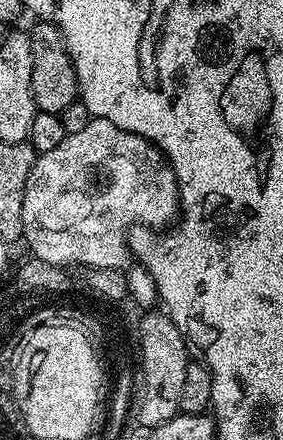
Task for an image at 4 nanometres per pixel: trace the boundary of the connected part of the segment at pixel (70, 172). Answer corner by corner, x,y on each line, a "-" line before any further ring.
92,117
89,127
76,133
68,133
67,138
53,151
45,151
36,156
33,167
29,171
29,179
25,183
25,203
23,204
23,235
22,240
32,249
31,253
37,260
58,267
69,265
87,265
88,270
101,268
123,269
129,261
129,230
132,227
167,227
176,220
179,213
179,184
170,161
151,141
145,140
136,133
126,133
117,123
109,123
104,117

